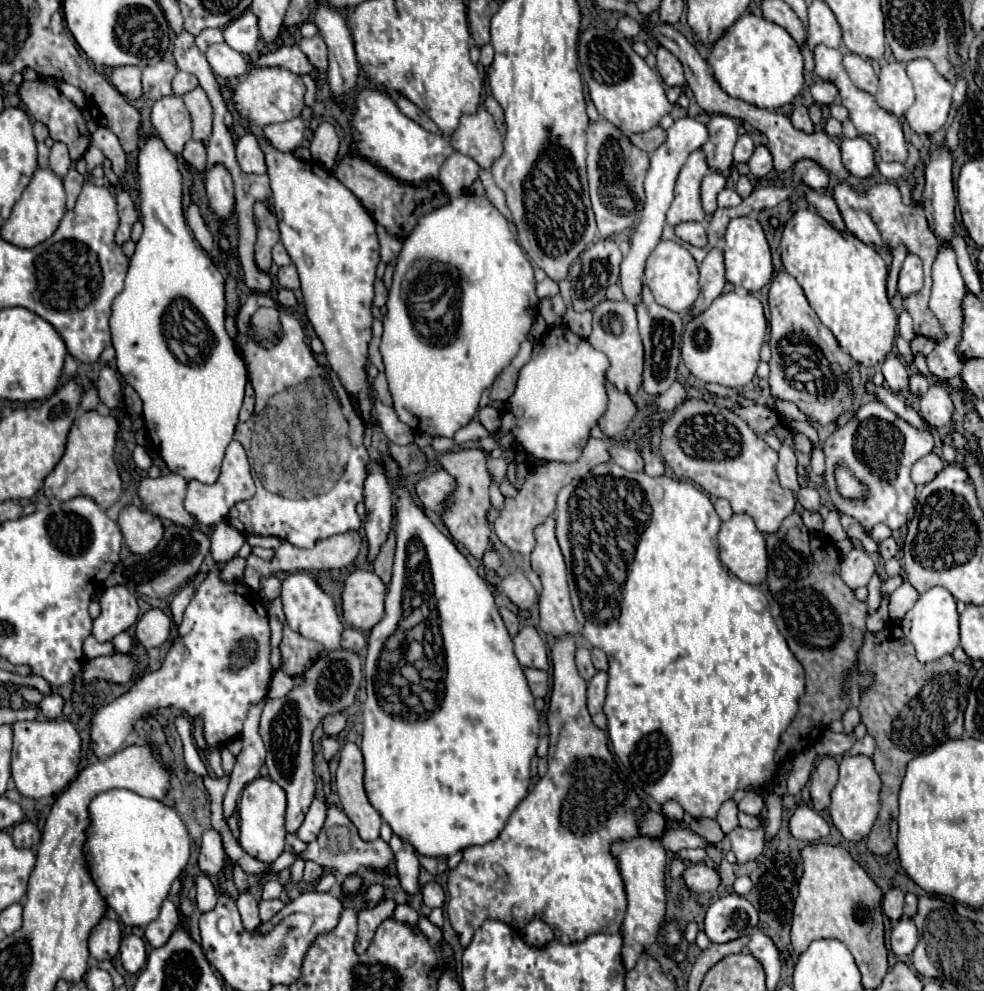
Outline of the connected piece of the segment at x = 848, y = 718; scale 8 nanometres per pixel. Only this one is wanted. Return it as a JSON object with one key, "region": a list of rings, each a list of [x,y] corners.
{"region":[[[848,708],[844,712],[844,716],[842,716],[842,724],[844,724],[846,732],[852,732],[860,724],[860,712],[858,712],[858,708]]]}

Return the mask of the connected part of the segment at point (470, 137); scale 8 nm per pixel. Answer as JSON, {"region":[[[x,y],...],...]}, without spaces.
{"region":[[[484,106],[474,114],[462,114],[460,126],[450,136],[450,144],[454,150],[476,160],[484,170],[490,170],[494,160],[502,154],[502,136]]]}

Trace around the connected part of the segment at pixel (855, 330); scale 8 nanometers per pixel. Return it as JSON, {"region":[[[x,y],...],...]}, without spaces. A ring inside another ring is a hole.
{"region":[[[798,210],[792,220],[786,224],[782,232],[782,264],[784,270],[796,278],[800,288],[804,290],[810,306],[818,314],[820,322],[832,330],[834,338],[838,340],[840,348],[852,356],[856,364],[862,366],[876,366],[880,364],[886,354],[890,352],[896,336],[896,324],[898,316],[892,310],[888,298],[886,298],[886,278],[888,278],[888,268],[880,254],[866,246],[864,242],[856,240],[850,232],[836,232],[822,216],[810,210]]]}

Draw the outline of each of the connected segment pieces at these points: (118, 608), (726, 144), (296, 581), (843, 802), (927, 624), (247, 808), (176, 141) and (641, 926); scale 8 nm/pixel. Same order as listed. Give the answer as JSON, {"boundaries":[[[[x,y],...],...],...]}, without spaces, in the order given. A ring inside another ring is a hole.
{"boundaries":[[[[126,586],[106,588],[100,596],[100,616],[94,620],[94,638],[98,642],[112,640],[138,620],[138,602]]],[[[714,114],[710,122],[706,124],[708,128],[708,142],[702,146],[706,154],[706,164],[712,170],[726,172],[732,168],[732,150],[738,140],[738,122],[730,116],[724,114]]],[[[296,572],[290,574],[284,584],[282,584],[282,604],[284,604],[284,614],[286,614],[286,622],[290,628],[298,628],[298,632],[310,640],[316,640],[324,646],[324,656],[338,650],[340,648],[340,638],[342,638],[342,622],[340,616],[336,612],[334,600],[324,594],[316,580],[308,574],[308,572]]],[[[844,756],[840,762],[838,784],[832,790],[830,818],[846,840],[860,842],[868,836],[880,808],[878,794],[880,794],[880,778],[872,766],[872,760],[868,756]]],[[[934,586],[928,592],[924,592],[918,602],[906,612],[902,618],[902,628],[906,632],[906,638],[914,644],[916,656],[920,662],[934,662],[946,654],[952,654],[958,646],[958,612],[956,612],[956,600],[954,596],[942,588]],[[908,626],[908,632],[906,632]]],[[[256,778],[250,782],[240,800],[240,844],[242,848],[256,860],[264,864],[272,864],[284,850],[286,830],[284,830],[284,814],[286,814],[286,792],[272,778]]],[[[178,94],[156,100],[152,106],[150,120],[152,126],[156,128],[156,134],[174,154],[180,154],[184,144],[192,138],[190,114],[184,106],[184,100]]],[[[636,836],[632,840],[616,840],[610,846],[610,854],[618,862],[618,872],[624,880],[628,910],[622,924],[624,948],[622,958],[626,970],[632,970],[638,956],[657,942],[658,928],[664,924],[664,910],[666,910],[666,896],[664,896],[664,866],[666,866],[666,852],[660,848],[656,838]]]]}

